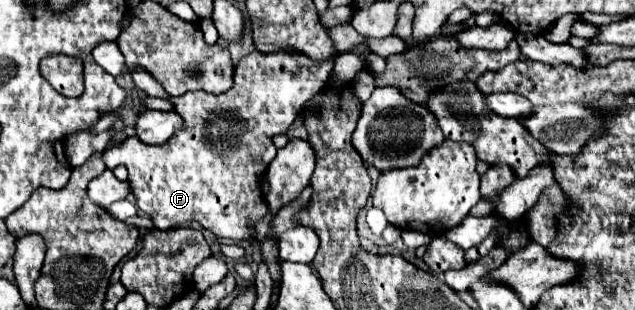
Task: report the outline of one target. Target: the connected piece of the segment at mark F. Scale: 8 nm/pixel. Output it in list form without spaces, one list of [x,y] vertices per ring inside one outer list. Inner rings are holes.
[[[253,51],[245,55],[235,67],[235,85],[227,93],[211,95],[205,91],[190,91],[181,97],[171,97],[175,113],[183,117],[183,127],[167,143],[147,147],[138,137],[128,137],[119,145],[103,151],[105,165],[125,165],[129,169],[129,185],[137,199],[137,205],[145,215],[151,217],[155,229],[170,229],[187,221],[197,221],[203,229],[211,231],[217,237],[249,241],[253,245],[257,241],[255,225],[267,213],[261,183],[271,159],[277,153],[273,137],[287,133],[291,123],[297,119],[303,103],[325,87],[331,69],[333,61],[321,61],[321,65],[313,65],[313,61],[309,61],[309,57],[301,57],[301,53],[263,55],[259,51]],[[243,99],[249,101],[249,107],[243,107],[239,103]]]

